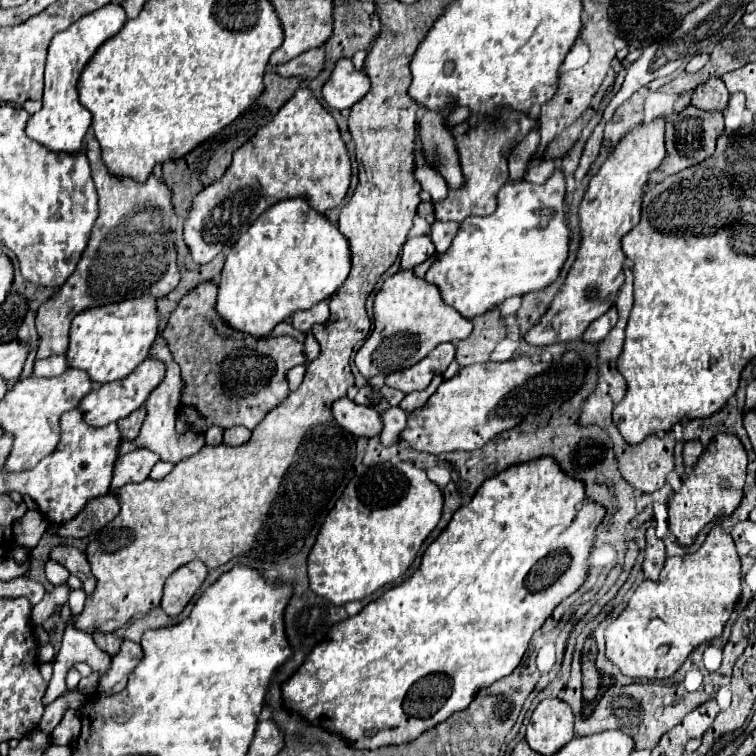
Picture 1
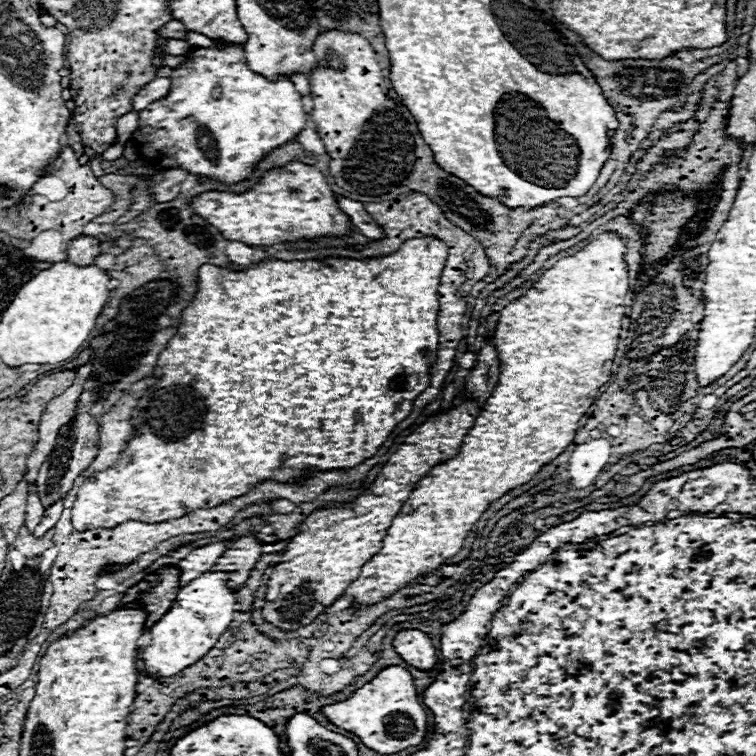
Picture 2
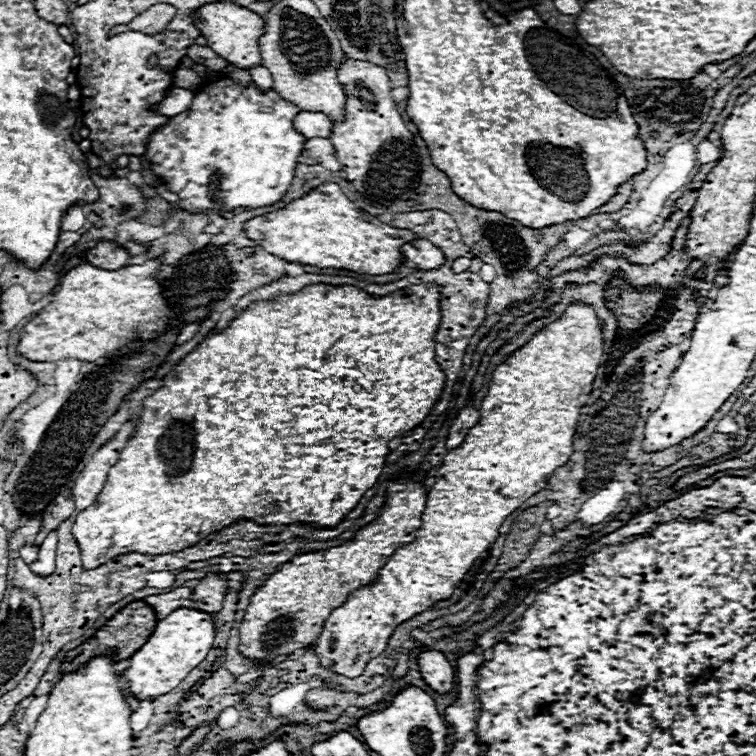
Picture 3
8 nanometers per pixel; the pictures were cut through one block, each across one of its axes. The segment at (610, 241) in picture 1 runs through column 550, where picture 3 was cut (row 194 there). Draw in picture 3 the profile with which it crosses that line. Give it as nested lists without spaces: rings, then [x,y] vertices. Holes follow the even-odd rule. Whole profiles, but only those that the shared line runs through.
[[[334,182],[316,186],[308,194],[292,200],[286,208],[250,218],[244,224],[244,232],[266,252],[282,260],[318,268],[346,268],[360,274],[392,272],[404,260],[400,248],[416,238],[410,230],[382,224],[376,216],[356,208]]]

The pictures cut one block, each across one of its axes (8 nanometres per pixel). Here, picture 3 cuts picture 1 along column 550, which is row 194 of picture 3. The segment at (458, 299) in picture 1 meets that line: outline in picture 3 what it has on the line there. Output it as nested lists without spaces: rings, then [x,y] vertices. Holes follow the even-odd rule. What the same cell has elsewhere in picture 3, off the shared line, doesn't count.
[[[220,76],[218,80],[206,80],[198,92],[194,92],[192,108],[188,108],[188,112],[172,116],[168,124],[152,132],[144,156],[168,190],[172,190],[180,198],[180,204],[190,212],[232,212],[236,208],[270,206],[290,188],[298,156],[306,142],[294,128],[294,116],[298,112],[300,108],[282,100],[274,90],[262,92],[254,82],[240,86],[234,80]]]

